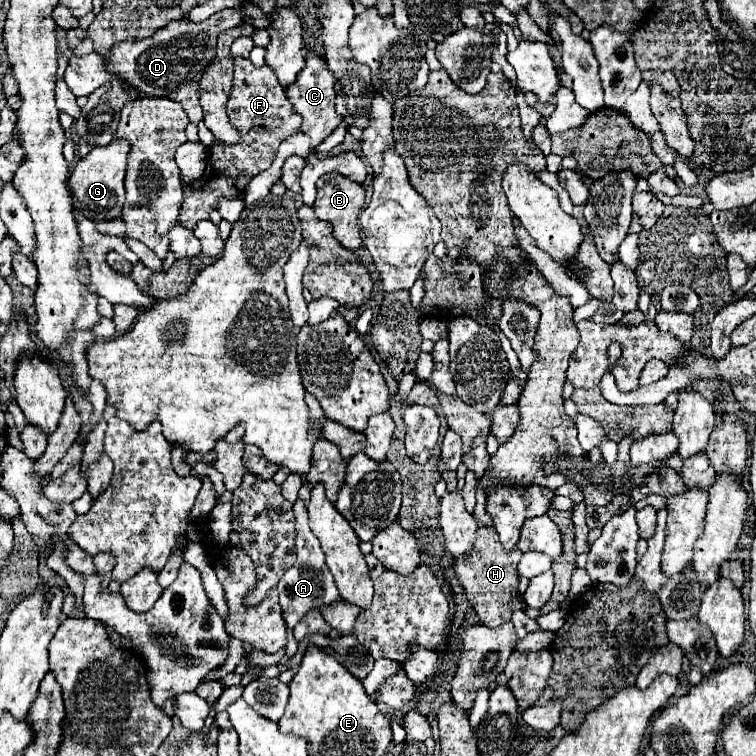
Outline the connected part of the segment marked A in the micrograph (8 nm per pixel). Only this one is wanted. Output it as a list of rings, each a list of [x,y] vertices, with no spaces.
[[[295,501],[295,525],[297,525],[297,541],[295,541],[295,549],[297,549],[297,561],[291,569],[285,571],[285,575],[281,577],[277,591],[279,591],[279,603],[283,609],[283,619],[287,623],[287,627],[295,627],[311,609],[321,609],[333,603],[341,601],[341,595],[333,583],[331,571],[325,565],[325,557],[319,545],[319,539],[311,533],[309,529],[309,521],[307,521],[307,509],[301,501]]]

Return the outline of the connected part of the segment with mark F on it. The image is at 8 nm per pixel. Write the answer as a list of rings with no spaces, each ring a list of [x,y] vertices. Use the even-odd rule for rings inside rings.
[[[235,57],[235,77],[233,89],[227,101],[227,113],[231,123],[239,129],[241,141],[237,145],[223,145],[220,141],[213,142],[207,147],[207,167],[201,179],[185,185],[185,199],[181,205],[179,221],[195,229],[201,219],[209,219],[209,213],[217,209],[219,197],[239,197],[249,183],[251,177],[267,169],[273,161],[273,155],[279,143],[289,137],[291,133],[299,131],[301,117],[297,117],[293,105],[287,101],[285,89],[279,85],[275,73],[265,67],[255,67],[249,59]]]

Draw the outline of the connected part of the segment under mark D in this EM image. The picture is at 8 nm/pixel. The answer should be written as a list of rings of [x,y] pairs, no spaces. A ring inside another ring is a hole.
[[[223,9],[205,21],[171,21],[167,27],[159,29],[153,37],[143,41],[123,41],[117,43],[107,61],[113,73],[123,75],[133,87],[153,97],[167,97],[179,101],[187,111],[193,125],[203,119],[203,109],[199,105],[199,77],[203,77],[211,59],[215,59],[215,37],[231,27],[237,27],[241,19],[239,9]]]

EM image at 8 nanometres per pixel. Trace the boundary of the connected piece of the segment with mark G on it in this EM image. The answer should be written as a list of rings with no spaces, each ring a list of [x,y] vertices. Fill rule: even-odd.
[[[111,141],[105,147],[95,147],[91,153],[77,163],[69,177],[69,189],[71,195],[77,199],[77,207],[83,213],[83,217],[91,221],[111,221],[121,217],[121,207],[125,201],[125,167],[127,167],[127,141]]]

